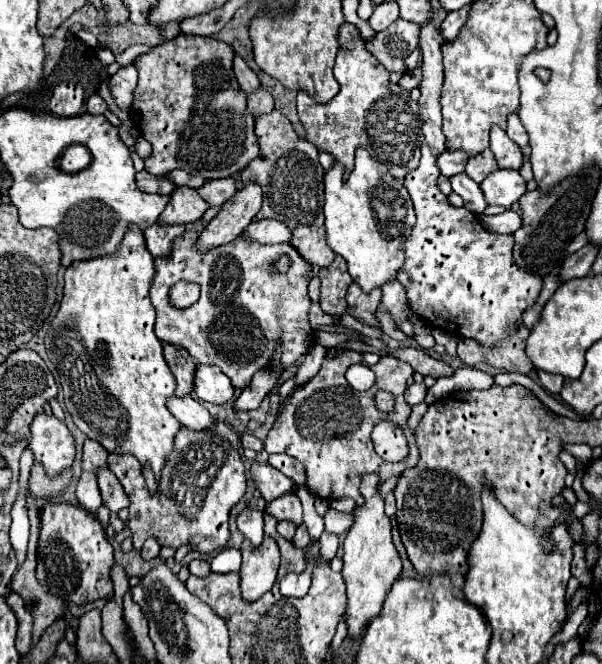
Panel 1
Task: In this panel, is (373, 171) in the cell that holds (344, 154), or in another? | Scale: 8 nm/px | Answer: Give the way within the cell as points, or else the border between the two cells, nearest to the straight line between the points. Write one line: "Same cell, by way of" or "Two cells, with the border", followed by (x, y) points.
Two cells, with the border (347, 179), (351, 172), (353, 172), (353, 168), (355, 168), (355, 152), (359, 148), (370, 152), (380, 163), (385, 163), (387, 170), (393, 175)

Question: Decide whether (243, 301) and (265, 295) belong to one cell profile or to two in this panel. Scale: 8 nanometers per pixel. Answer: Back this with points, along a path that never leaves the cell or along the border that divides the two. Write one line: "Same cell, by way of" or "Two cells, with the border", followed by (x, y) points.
Same cell, by way of (257, 302)

